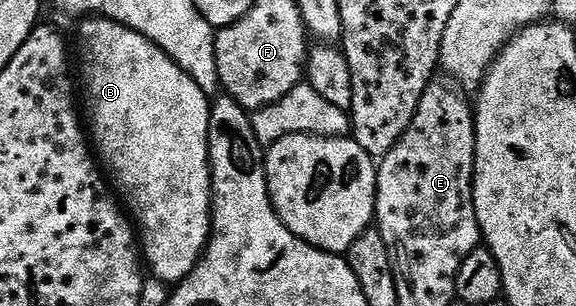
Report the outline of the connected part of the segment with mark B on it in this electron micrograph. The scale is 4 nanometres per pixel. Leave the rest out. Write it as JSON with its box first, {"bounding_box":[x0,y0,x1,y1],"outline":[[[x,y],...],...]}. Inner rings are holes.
{"bounding_box":[78,16,212,284],"outline":[[[86,16],[81,19],[78,26],[78,54],[82,57],[82,82],[86,85],[86,106],[90,109],[90,122],[88,118],[88,130],[92,135],[92,146],[100,159],[101,165],[108,171],[109,177],[114,177],[113,185],[126,193],[125,205],[134,209],[133,217],[136,219],[137,229],[140,231],[140,250],[144,255],[145,265],[162,282],[177,284],[183,278],[194,271],[202,252],[206,249],[206,243],[210,240],[210,203],[212,195],[210,193],[210,108],[211,99],[206,99],[206,94],[197,85],[195,79],[180,69],[174,61],[167,56],[152,40],[148,40],[140,32],[132,28],[122,26],[119,22],[114,22],[110,18],[101,16]]]}

